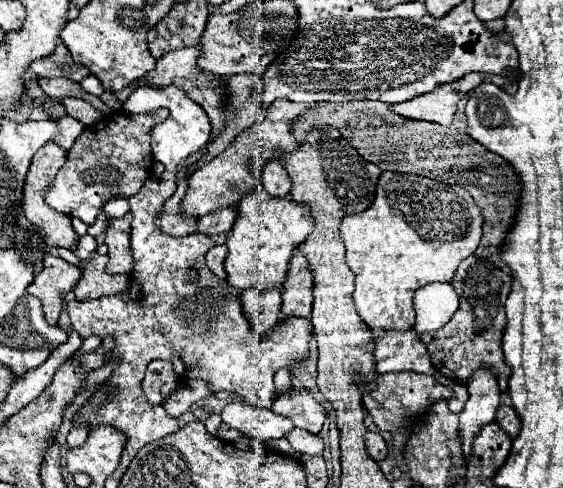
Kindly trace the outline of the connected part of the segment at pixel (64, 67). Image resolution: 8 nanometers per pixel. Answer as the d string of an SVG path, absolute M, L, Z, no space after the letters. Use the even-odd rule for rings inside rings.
M63 41L57 43L53 55L47 55L45 59L35 59L31 63L31 69L39 77L67 77L71 81L81 81L89 75L87 67L81 67L79 63L73 61Z

